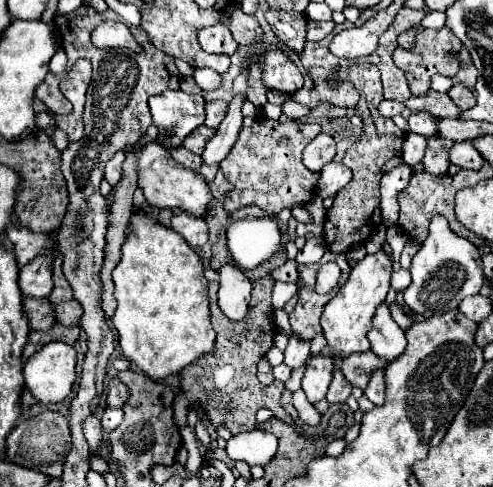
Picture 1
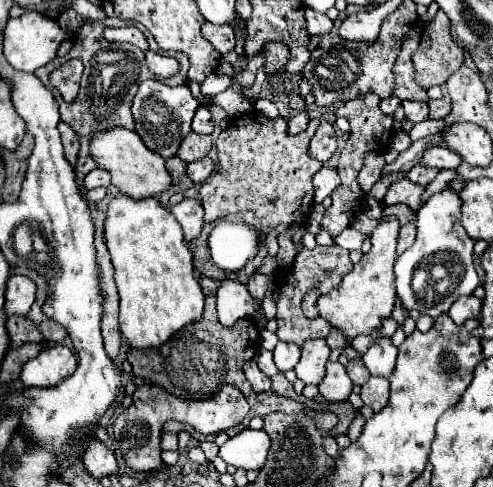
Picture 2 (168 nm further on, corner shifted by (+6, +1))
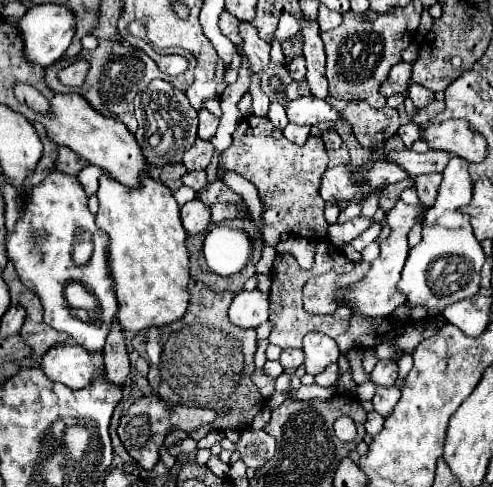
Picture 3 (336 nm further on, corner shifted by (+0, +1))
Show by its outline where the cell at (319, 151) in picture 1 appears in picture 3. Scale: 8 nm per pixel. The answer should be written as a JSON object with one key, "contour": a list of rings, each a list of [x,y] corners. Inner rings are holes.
{"contour":[[[327,130],[323,136],[323,142],[325,142],[325,148],[327,150],[337,150],[337,148],[341,148],[341,136],[335,132],[335,130]]]}

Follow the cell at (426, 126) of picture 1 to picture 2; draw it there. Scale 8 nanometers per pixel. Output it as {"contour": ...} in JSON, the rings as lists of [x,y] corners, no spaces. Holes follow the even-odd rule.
{"contour":[[[405,100],[401,106],[405,110],[405,118],[411,120],[413,124],[423,122],[423,120],[429,120],[429,106],[427,104],[413,102],[413,100]]]}

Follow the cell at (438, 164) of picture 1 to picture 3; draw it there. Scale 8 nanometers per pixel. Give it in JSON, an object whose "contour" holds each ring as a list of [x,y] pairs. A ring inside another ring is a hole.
{"contour":[[[425,174],[425,176],[415,178],[419,200],[425,208],[431,208],[435,204],[435,198],[439,192],[439,182],[441,182],[441,174]]]}

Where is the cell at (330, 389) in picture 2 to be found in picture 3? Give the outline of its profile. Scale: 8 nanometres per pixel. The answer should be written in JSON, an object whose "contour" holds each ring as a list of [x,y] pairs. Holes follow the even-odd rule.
{"contour":[[[331,364],[331,366],[327,366],[327,370],[323,370],[321,374],[315,376],[315,384],[319,384],[319,386],[333,386],[337,382],[337,378],[339,378],[339,366]]]}

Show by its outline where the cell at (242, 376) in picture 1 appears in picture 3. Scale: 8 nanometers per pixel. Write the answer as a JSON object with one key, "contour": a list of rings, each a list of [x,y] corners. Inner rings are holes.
{"contour":[[[199,282],[193,284],[189,292],[191,292],[189,306],[197,306],[197,314],[187,312],[181,320],[167,328],[169,332],[163,334],[159,364],[151,364],[151,372],[147,378],[155,394],[163,398],[167,404],[225,412],[223,418],[215,418],[213,424],[191,432],[191,438],[199,441],[209,428],[211,430],[249,428],[255,414],[265,406],[265,398],[255,390],[255,384],[251,382],[251,372],[255,370],[253,356],[257,348],[255,330],[237,328],[227,318],[233,294],[231,292],[215,294],[205,284]]]}

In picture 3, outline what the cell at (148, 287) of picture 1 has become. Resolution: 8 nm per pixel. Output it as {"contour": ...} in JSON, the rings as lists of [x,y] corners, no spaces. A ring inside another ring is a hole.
{"contour":[[[109,174],[99,178],[99,212],[97,228],[109,236],[107,242],[107,262],[109,274],[115,288],[115,298],[119,304],[117,320],[125,330],[141,332],[151,326],[167,326],[183,318],[189,306],[189,252],[185,248],[187,232],[181,226],[179,204],[173,198],[173,192],[165,188],[159,180],[149,174],[141,174],[141,188],[127,188]]]}

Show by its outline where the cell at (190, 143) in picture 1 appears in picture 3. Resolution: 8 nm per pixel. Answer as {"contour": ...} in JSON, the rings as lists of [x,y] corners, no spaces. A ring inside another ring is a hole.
{"contour":[[[195,140],[195,144],[191,146],[191,150],[185,152],[183,156],[183,164],[189,172],[193,170],[205,170],[213,158],[213,144],[211,142],[205,142],[205,140]]]}

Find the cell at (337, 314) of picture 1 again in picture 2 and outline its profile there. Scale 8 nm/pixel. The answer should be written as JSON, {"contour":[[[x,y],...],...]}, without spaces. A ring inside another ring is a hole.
{"contour":[[[395,216],[381,220],[381,224],[371,234],[371,250],[363,254],[361,262],[353,266],[349,274],[345,274],[343,282],[325,296],[319,296],[317,310],[319,316],[329,320],[329,324],[339,330],[349,342],[359,334],[371,334],[383,326],[383,320],[389,318],[395,308],[395,246],[399,234],[399,220]]]}

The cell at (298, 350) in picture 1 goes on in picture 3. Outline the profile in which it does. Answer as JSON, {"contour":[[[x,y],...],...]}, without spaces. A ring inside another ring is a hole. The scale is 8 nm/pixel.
{"contour":[[[287,348],[287,350],[281,352],[279,362],[281,362],[281,366],[285,370],[295,370],[295,368],[299,368],[303,364],[303,350],[289,350]]]}

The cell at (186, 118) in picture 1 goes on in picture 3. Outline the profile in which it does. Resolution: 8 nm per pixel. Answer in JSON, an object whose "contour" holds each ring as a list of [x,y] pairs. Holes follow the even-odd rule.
{"contour":[[[151,80],[149,86],[135,96],[133,104],[135,104],[137,122],[139,122],[135,140],[145,160],[155,168],[181,162],[183,154],[193,146],[197,138],[197,110],[187,102],[185,92],[175,90],[165,80]]]}

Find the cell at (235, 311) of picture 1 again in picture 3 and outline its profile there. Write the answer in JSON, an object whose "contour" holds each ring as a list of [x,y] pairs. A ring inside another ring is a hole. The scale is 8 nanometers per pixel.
{"contour":[[[241,290],[229,308],[229,320],[241,328],[257,328],[267,322],[269,294],[259,290]]]}

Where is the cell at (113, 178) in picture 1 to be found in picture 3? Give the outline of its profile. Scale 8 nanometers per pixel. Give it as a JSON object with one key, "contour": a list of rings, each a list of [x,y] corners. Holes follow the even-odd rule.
{"contour":[[[87,166],[87,168],[83,168],[79,172],[77,180],[81,182],[81,186],[87,192],[87,196],[91,196],[91,194],[97,192],[97,188],[99,188],[99,176],[101,174],[103,174],[103,170],[99,170],[99,166]]]}

